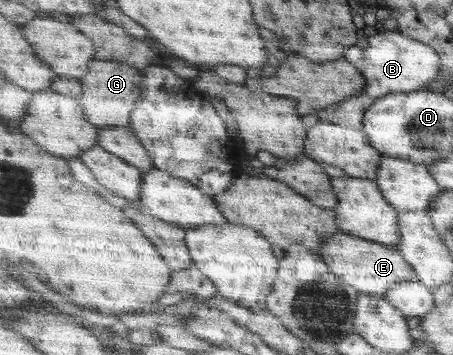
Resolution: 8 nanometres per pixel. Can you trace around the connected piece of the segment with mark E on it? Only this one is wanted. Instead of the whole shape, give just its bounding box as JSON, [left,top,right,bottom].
[316,233,420,294]

